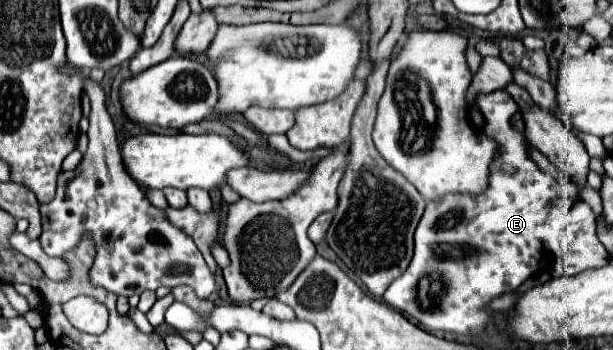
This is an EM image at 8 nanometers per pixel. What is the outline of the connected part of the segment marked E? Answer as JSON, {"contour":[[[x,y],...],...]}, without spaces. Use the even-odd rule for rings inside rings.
{"contour":[[[497,90],[479,96],[477,104],[487,122],[485,134],[495,138],[501,146],[493,162],[491,182],[479,196],[447,194],[435,202],[427,202],[425,214],[415,230],[413,260],[383,294],[383,300],[391,308],[405,312],[425,328],[457,334],[481,334],[491,330],[491,316],[485,304],[503,292],[513,292],[537,272],[543,258],[543,242],[537,238],[537,228],[547,224],[557,210],[571,206],[571,200],[561,192],[561,184],[529,160],[525,136],[509,126],[509,118],[519,110],[515,100],[505,90]],[[427,274],[439,274],[445,286],[431,310],[423,310],[423,306],[415,302],[419,280]]]}

